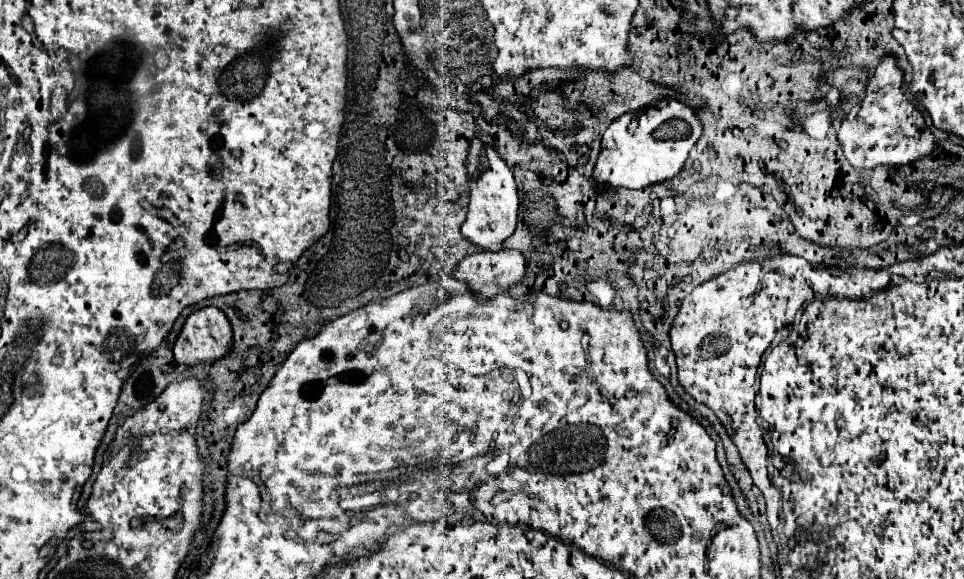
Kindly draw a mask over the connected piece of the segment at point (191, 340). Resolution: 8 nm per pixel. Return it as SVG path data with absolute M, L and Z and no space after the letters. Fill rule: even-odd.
M208 306L202 310L196 310L188 316L176 344L174 344L174 360L178 366L198 366L202 362L216 362L220 358L224 358L228 352L232 350L232 328L228 318L224 316L222 310Z

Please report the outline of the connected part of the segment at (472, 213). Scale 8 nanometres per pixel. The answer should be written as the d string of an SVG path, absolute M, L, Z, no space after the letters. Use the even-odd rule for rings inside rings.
M472 140L466 160L470 176L470 206L468 218L462 224L462 236L482 252L496 252L504 240L512 236L518 222L518 194L512 170L498 156L494 148L484 146L480 140Z

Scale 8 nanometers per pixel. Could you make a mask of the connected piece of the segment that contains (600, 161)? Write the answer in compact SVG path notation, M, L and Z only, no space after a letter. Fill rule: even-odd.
M678 100L654 102L646 108L640 108L638 112L622 114L606 128L602 136L602 150L596 158L592 172L596 190L598 192L606 188L636 190L676 176L684 166L688 152L698 142L700 134L702 134L702 124L696 116L696 110ZM654 132L668 134L668 138L658 140L654 138Z

